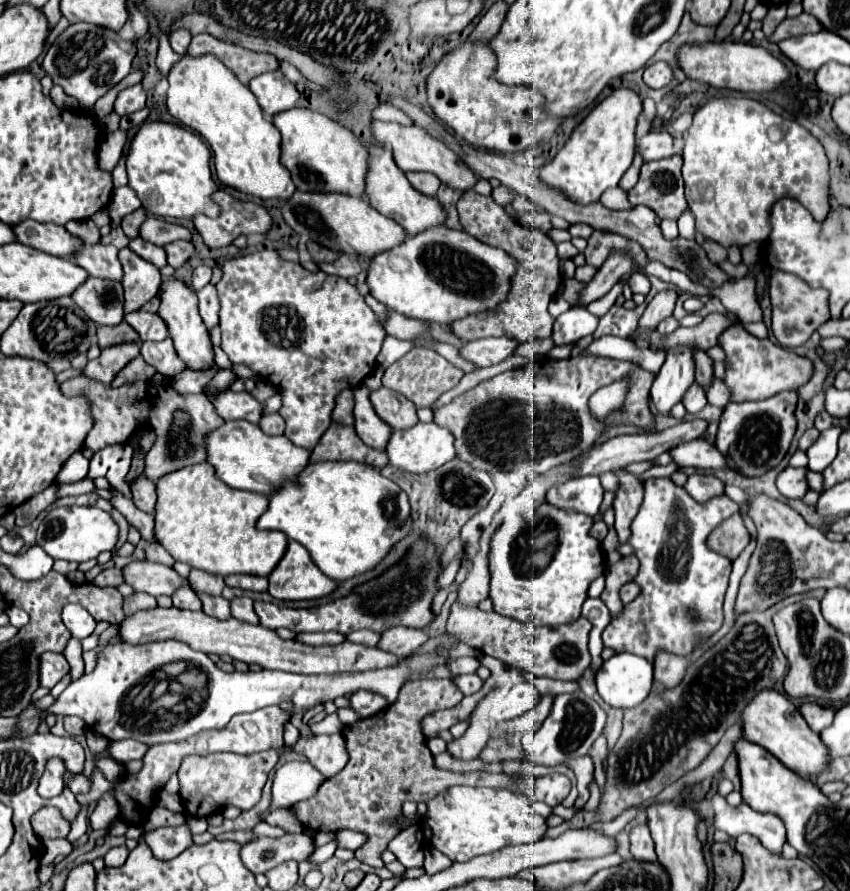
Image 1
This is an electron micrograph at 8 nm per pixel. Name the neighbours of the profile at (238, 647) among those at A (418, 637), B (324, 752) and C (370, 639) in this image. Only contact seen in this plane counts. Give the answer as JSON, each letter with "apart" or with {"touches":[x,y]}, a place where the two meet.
{"A":{"touches":[387,652]},"B":"apart","C":{"touches":[360,644]}}

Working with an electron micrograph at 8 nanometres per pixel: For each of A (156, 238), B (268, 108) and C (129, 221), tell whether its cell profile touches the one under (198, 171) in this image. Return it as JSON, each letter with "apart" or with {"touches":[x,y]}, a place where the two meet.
{"A":{"touches":[164,217]},"B":"apart","C":{"touches":[145,209]}}

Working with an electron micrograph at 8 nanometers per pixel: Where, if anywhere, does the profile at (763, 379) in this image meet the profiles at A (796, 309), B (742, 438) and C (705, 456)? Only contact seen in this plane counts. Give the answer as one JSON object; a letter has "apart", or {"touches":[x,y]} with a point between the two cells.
{"A":{"touches":[785,347]},"B":{"touches":[763,398]},"C":"apart"}

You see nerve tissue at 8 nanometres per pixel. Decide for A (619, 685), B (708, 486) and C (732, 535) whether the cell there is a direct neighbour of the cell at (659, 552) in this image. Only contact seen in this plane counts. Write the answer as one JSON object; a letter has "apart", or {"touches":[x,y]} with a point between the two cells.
{"A":{"touches":[636,654]},"B":{"touches":[699,500]},"C":{"touches":[716,529]}}

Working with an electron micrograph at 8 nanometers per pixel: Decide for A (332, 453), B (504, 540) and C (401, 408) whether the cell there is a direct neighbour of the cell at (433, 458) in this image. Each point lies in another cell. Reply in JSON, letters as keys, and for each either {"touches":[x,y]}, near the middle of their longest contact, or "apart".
{"A":{"touches":[387,457]},"B":"apart","C":{"touches":[406,428]}}

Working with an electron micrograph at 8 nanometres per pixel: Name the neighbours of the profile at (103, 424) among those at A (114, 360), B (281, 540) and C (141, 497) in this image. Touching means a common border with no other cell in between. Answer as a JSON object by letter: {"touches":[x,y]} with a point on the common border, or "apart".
{"A":{"touches":[95,380]},"B":{"touches":[180,469]},"C":{"touches":[148,479]}}

